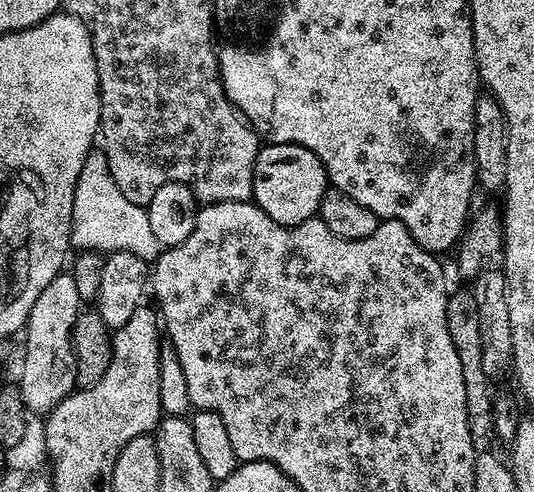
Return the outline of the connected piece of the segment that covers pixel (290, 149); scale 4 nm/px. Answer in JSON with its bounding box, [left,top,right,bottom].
[253,144,329,226]

